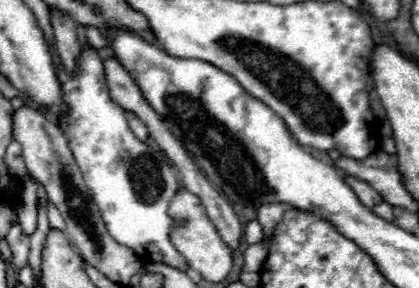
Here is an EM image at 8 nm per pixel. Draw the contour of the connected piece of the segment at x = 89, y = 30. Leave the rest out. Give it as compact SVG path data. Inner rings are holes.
M86 26L86 40L88 40L88 44L90 44L92 48L96 48L96 50L108 46L108 40L104 38L102 30L96 30L96 26Z

